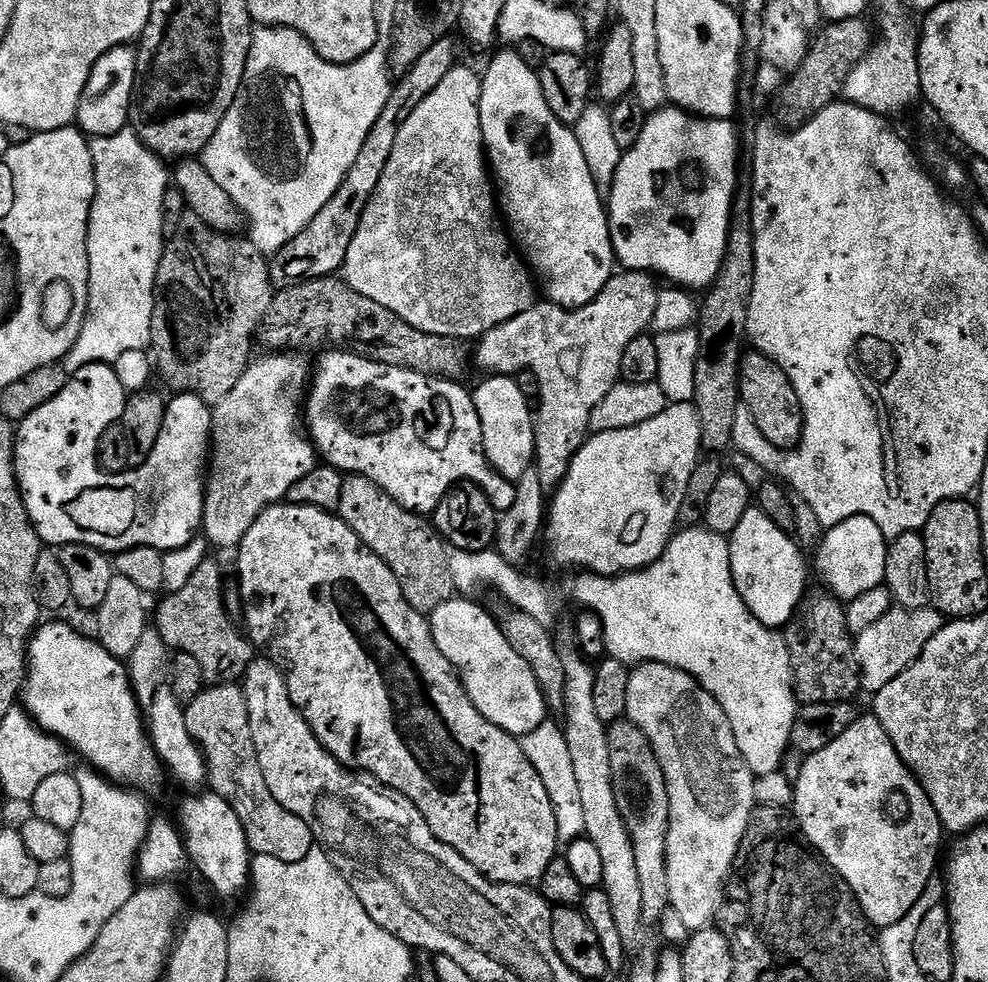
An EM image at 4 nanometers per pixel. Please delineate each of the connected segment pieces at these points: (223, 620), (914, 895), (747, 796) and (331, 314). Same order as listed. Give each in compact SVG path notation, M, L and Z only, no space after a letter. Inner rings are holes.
M204 559L202 566L190 574L190 582L186 582L182 590L165 595L165 600L154 608L154 627L169 650L185 652L197 660L205 685L235 684L243 681L258 652L241 625L232 621L235 619L228 611L224 572L219 562L212 559Z
M874 714L861 715L854 722L854 726L850 726L850 730L845 730L839 738L834 738L834 742L830 742L830 746L818 750L813 756L809 756L803 761L801 772L794 781L790 808L794 813L796 823L804 832L804 837L818 849L820 855L824 857L824 861L850 886L850 890L856 895L856 901L862 906L866 918L877 930L893 926L894 922L899 922L906 917L906 914L914 909L918 898L921 898L932 876L938 872L936 863L940 860L940 843L946 839L944 827L938 818L938 810L934 810L934 802L930 802L926 790L916 781L916 775L902 762L898 750L894 750L894 742L890 742L890 734L886 734L886 730L882 730L882 722L878 722L878 718Z
M650 662L649 664L635 665L631 669L630 683L626 694L626 718L631 724L638 726L638 730L642 730L642 734L646 734L646 738L662 766L662 774L666 778L666 786L670 794L670 826L666 834L666 879L670 885L668 902L671 908L678 910L682 922L686 922L689 933L694 933L699 928L709 927L715 921L717 912L720 911L720 903L722 903L726 895L726 885L729 876L732 874L732 867L738 854L738 846L746 834L752 813L758 807L754 798L756 777L752 775L750 766L746 766L746 758L742 758L742 750L738 750L738 742L734 738L734 730L730 726L730 718L726 718L726 710L722 710L722 706L718 706L715 698L693 676L678 670L674 666Z
M336 274L277 291L260 323L258 344L259 340L264 350L304 350L319 344L340 350L350 347L367 360L441 380L463 381L468 364L470 368L470 348L463 339L430 334L410 326L410 322L402 322L394 310L386 310L386 306L378 306L378 302L358 294Z

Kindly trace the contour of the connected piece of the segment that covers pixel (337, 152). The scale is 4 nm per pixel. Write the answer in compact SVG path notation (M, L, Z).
M267 26L253 31L242 86L234 106L222 118L222 126L218 126L214 138L204 147L202 163L210 178L226 190L244 213L250 228L252 224L250 239L259 252L274 257L330 202L386 106L393 87L387 47L374 47L349 64L335 64L326 62L300 32Z

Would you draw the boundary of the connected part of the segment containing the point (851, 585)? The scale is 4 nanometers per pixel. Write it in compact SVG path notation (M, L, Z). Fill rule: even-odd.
M855 516L838 526L825 531L816 556L816 568L825 580L827 591L837 600L847 602L858 598L858 594L866 594L866 590L874 590L884 584L886 574L886 554L889 541L878 530L875 522L865 516Z

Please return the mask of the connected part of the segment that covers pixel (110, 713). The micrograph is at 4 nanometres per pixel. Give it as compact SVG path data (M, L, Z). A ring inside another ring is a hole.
M41 623L28 645L28 670L22 689L22 707L51 736L64 741L73 753L85 756L87 763L113 783L141 793L156 792L166 780L166 769L152 745L142 715L142 705L132 690L125 661L114 658L91 635L83 636L68 624Z

